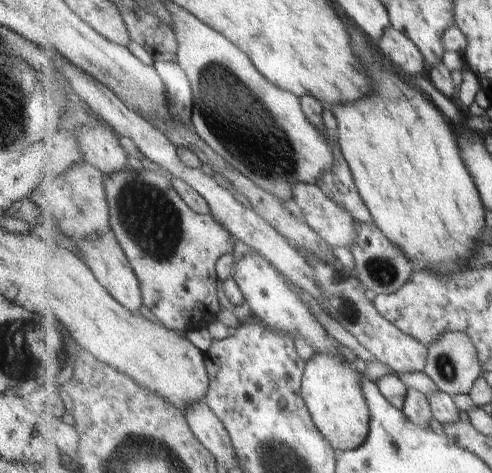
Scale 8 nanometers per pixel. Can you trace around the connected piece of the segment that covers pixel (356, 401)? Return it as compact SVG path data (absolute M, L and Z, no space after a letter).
M315 354L307 361L302 379L302 396L313 421L337 452L362 446L371 428L371 410L361 386L363 374L357 372L352 363L331 354Z

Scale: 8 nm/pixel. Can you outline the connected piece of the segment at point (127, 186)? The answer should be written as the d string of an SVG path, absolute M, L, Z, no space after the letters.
M123 170L115 174L104 174L104 183L110 204L110 228L139 278L146 307L166 328L177 328L181 332L190 330L189 324L195 320L197 326L203 325L203 312L205 316L215 316L211 312L221 310L215 266L217 260L231 253L234 246L231 236L227 236L228 231L213 218L195 213L176 192L172 178L167 178L163 172Z

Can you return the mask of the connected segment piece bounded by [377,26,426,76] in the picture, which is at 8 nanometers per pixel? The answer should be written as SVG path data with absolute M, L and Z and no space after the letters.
M393 26L387 28L377 46L383 55L400 71L421 76L425 72L426 60L419 46L403 32Z

